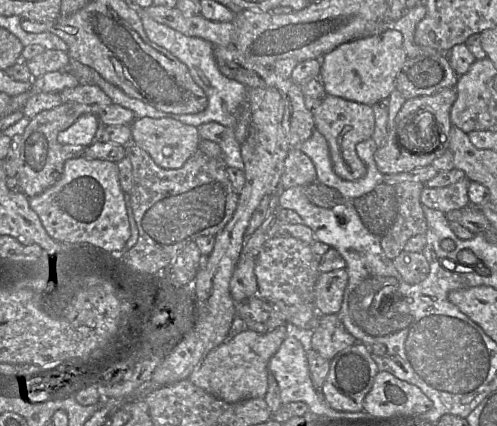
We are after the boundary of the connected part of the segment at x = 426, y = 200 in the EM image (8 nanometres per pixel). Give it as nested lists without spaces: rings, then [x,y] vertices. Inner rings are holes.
[[[465,177],[454,184],[442,188],[424,187],[420,201],[423,206],[444,213],[466,208],[470,204],[468,196],[469,183],[470,180]]]

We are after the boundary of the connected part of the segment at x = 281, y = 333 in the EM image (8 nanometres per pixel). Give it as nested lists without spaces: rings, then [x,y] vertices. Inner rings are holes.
[[[287,324],[261,334],[252,330],[230,336],[211,350],[189,376],[197,387],[227,403],[245,399],[264,398],[268,388],[268,364],[287,337]]]

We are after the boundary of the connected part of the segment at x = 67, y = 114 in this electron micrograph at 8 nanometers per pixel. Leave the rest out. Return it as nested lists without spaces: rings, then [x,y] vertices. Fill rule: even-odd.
[[[65,102],[49,110],[41,111],[32,117],[21,135],[20,157],[17,179],[24,193],[32,198],[53,186],[62,176],[64,163],[71,158],[84,155],[86,146],[64,145],[58,142],[59,132],[69,128],[79,116],[86,113],[98,113],[98,104]]]

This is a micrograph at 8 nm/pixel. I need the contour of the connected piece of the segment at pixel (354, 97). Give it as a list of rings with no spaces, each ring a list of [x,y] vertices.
[[[388,28],[379,34],[345,42],[325,54],[320,60],[320,80],[327,95],[372,106],[389,98],[396,89],[397,75],[407,59],[403,35],[398,30]]]

